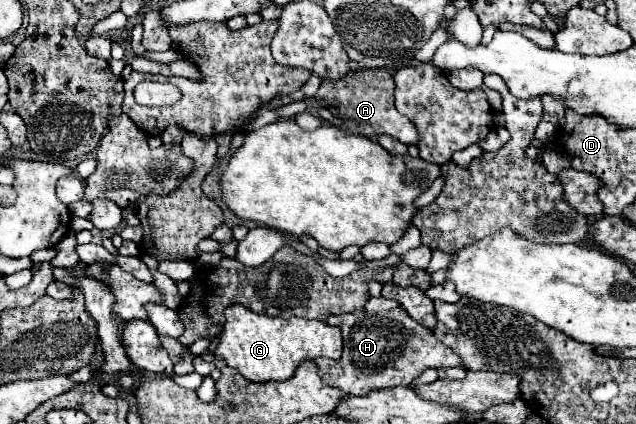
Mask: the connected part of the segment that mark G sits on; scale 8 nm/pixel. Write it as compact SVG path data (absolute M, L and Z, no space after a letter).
M229 305L225 309L225 325L219 333L219 345L215 349L215 357L223 359L229 367L237 369L247 381L263 383L263 381L283 381L295 373L295 369L305 359L327 357L341 359L341 331L339 327L331 327L323 321L311 319L277 319L267 315L255 315L251 309L243 305Z

